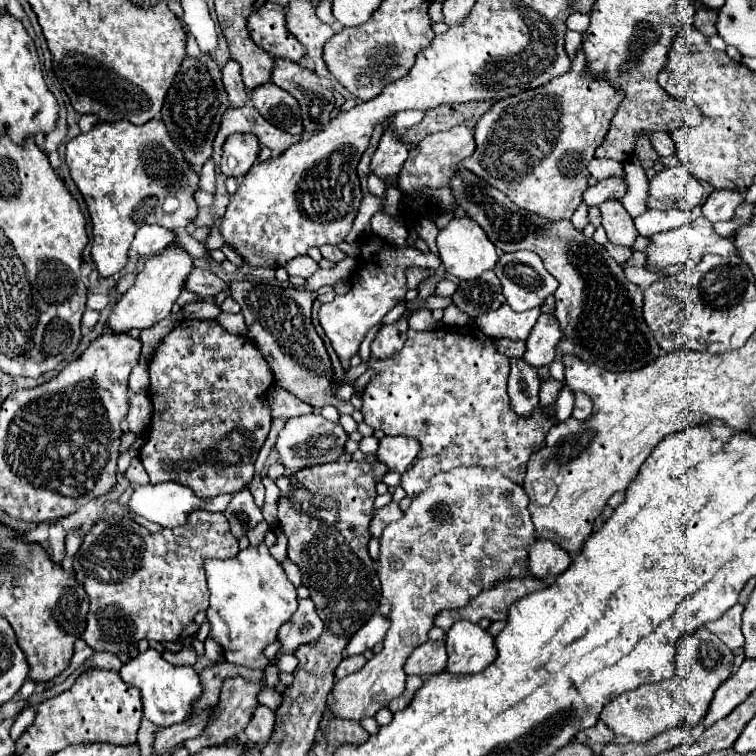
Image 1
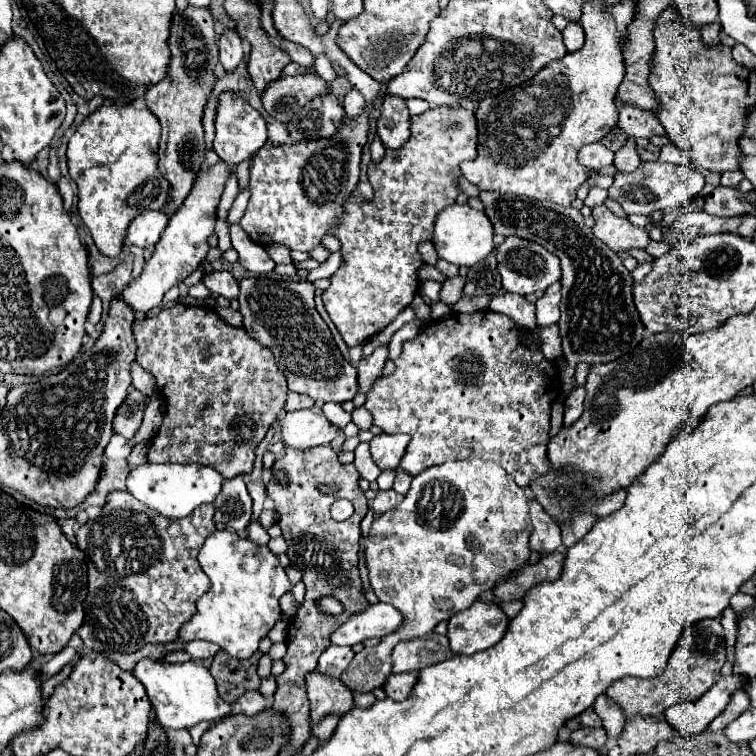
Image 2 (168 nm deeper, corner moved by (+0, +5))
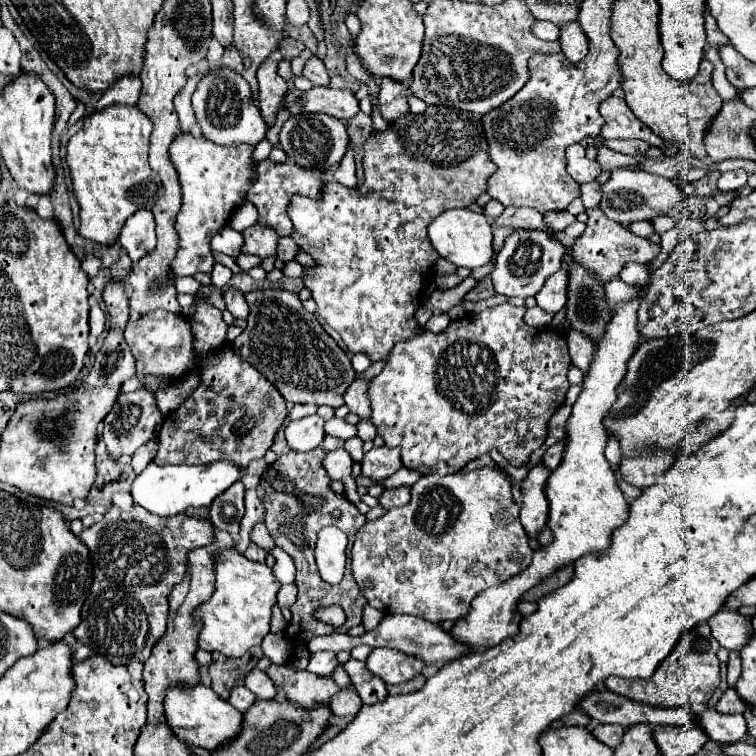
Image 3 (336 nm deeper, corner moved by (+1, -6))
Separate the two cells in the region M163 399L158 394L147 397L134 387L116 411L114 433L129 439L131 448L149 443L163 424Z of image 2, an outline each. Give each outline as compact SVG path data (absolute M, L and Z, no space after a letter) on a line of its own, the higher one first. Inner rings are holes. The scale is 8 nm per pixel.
M131 387L126 400L116 411L115 423L113 424L114 433L132 439L141 427L148 403L149 397Z
M155 394L149 397L148 407L146 407L141 427L128 441L131 448L151 441L152 437L158 432L160 425L163 424L163 410L163 399L160 395Z

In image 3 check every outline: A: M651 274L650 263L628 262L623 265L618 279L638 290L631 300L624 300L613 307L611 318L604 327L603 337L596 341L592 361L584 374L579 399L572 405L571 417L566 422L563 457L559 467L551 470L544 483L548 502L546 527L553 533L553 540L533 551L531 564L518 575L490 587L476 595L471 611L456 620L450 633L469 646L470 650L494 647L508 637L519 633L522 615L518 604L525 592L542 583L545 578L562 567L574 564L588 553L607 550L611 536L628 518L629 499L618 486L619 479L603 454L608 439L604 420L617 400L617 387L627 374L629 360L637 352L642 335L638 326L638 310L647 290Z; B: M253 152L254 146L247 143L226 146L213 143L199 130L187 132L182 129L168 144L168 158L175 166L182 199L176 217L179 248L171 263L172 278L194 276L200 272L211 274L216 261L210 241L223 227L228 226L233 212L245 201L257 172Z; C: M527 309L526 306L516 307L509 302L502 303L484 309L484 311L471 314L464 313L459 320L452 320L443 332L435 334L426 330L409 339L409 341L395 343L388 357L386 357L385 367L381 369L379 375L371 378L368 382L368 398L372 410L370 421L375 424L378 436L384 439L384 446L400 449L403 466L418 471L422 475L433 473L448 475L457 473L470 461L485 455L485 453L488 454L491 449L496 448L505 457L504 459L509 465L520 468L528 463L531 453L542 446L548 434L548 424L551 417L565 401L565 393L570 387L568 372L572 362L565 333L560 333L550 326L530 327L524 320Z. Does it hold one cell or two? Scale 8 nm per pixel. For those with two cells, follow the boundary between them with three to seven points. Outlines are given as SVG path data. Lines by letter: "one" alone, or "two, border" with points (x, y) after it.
A: one
B: one
C: one

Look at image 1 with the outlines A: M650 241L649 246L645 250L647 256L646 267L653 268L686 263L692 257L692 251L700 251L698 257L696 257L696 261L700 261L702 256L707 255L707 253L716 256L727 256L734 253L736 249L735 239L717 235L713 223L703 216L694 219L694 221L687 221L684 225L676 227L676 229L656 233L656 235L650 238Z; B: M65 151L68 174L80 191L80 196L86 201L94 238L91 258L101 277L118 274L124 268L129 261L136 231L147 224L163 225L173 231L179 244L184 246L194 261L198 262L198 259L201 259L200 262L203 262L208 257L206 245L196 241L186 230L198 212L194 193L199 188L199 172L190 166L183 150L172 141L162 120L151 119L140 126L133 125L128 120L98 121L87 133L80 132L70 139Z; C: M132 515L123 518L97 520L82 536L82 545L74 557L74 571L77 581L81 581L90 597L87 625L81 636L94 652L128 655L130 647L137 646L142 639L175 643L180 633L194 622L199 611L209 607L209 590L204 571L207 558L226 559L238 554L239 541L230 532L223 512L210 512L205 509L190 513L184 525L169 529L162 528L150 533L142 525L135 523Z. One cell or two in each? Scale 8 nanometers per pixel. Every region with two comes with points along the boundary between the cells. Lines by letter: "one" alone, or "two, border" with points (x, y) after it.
A: one
B: one
C: one

